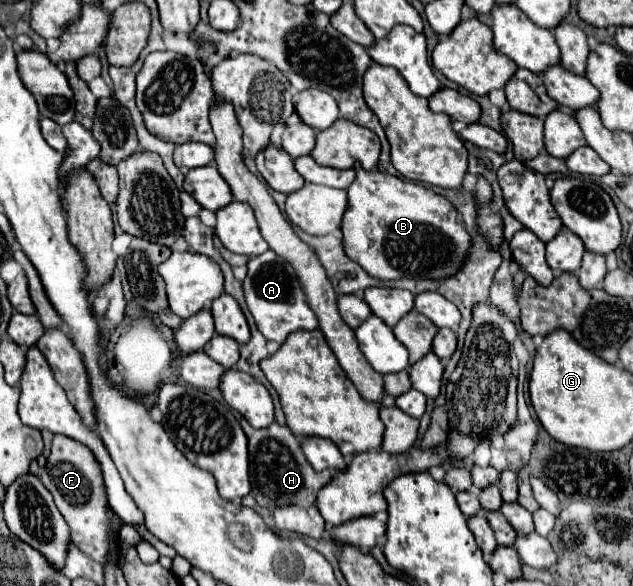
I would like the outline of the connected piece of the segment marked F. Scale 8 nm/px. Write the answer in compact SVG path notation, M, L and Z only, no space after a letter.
M55 434L47 466L41 472L41 482L53 494L55 506L59 508L61 516L69 526L71 540L89 558L97 560L99 564L105 564L105 560L111 558L111 550L115 546L115 542L111 542L113 538L109 530L115 516L107 508L107 494L103 486L101 466L97 466L93 452L85 444L69 440L63 434Z

